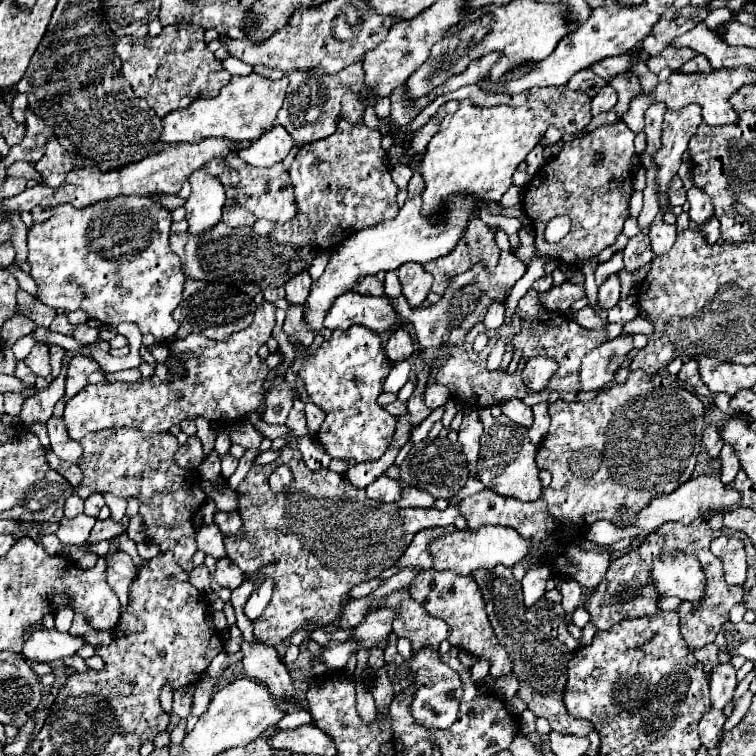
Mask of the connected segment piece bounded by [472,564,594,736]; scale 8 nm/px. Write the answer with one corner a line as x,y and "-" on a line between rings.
498,564
496,574
490,572
474,572
474,582
482,590
482,598
486,602
488,620
494,628
494,634
498,636
500,644
508,650
510,660
514,664
514,674
520,680
520,698
528,704
528,708
536,716
544,716
550,720
552,730
562,734
574,734
574,736
588,736
588,732
594,730
594,724
588,720
578,720
574,716
568,716
564,708
564,684
566,684
566,672
568,672
568,658
570,650
556,638
548,638
544,632
534,628
530,622
526,622
526,608
522,602
522,586
512,576
512,570
508,566

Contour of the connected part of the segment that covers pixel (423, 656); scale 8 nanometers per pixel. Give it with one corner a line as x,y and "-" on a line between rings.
428,648
412,654
410,666
416,672
414,684
418,686
418,692
412,702
412,714
416,722
424,724
426,728
450,728
450,724
454,724
458,716
458,704
462,700
462,682
458,674
440,662
438,652
432,652

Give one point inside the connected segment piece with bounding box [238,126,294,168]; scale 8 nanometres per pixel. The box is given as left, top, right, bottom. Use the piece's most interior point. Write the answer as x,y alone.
273,147

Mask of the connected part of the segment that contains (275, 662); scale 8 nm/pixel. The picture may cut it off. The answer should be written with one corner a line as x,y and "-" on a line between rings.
242,642
242,654
242,664
248,676
266,684
274,696
282,696
288,702
298,702
298,694
294,690
288,668
280,662
274,648
260,642

